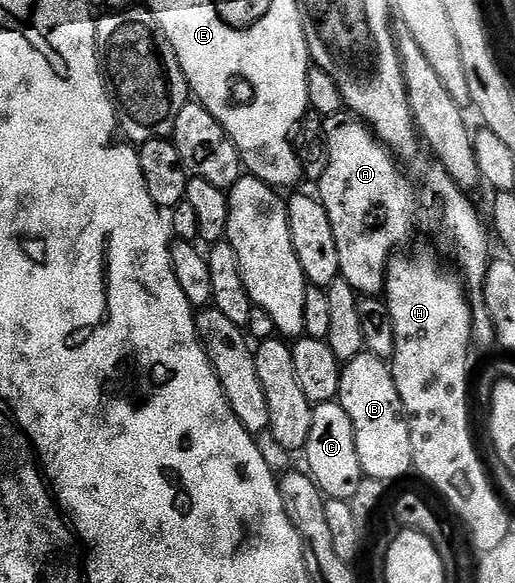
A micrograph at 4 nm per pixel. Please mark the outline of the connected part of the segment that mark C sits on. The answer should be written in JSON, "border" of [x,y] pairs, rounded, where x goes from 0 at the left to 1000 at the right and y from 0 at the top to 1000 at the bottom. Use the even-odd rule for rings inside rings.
{"border":[[[660,690],[619,691],[610,696],[604,744],[596,750],[588,786],[596,811],[616,827],[616,837],[633,856],[676,859],[689,852],[705,816],[697,777],[689,770],[689,736],[682,729],[682,715],[664,702]]]}

